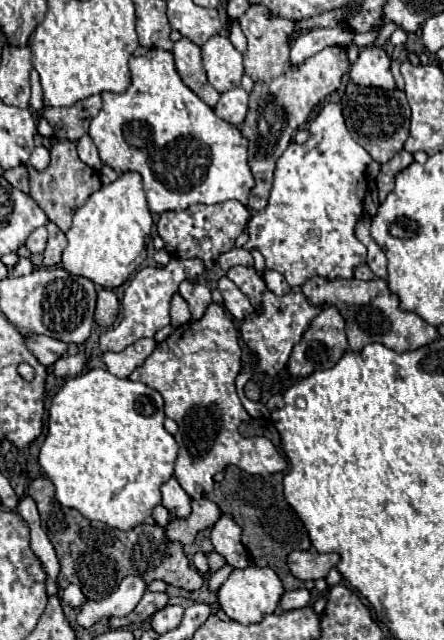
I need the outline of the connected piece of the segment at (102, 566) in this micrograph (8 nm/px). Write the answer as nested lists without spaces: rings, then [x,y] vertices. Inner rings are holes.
[[[37,477],[31,483],[31,497],[37,503],[41,525],[47,531],[51,543],[55,545],[61,573],[57,577],[57,583],[61,589],[65,589],[69,583],[75,583],[81,587],[83,595],[89,601],[101,601],[109,597],[123,577],[127,575],[141,575],[147,583],[161,579],[173,587],[181,587],[187,591],[197,591],[203,585],[201,575],[193,569],[189,559],[183,553],[183,547],[177,543],[165,541],[165,529],[157,525],[137,525],[131,531],[119,531],[113,527],[107,527],[105,523],[89,521],[81,517],[75,509],[63,507],[55,499],[53,483],[45,477]],[[45,503],[47,503],[47,515],[45,515]]]

